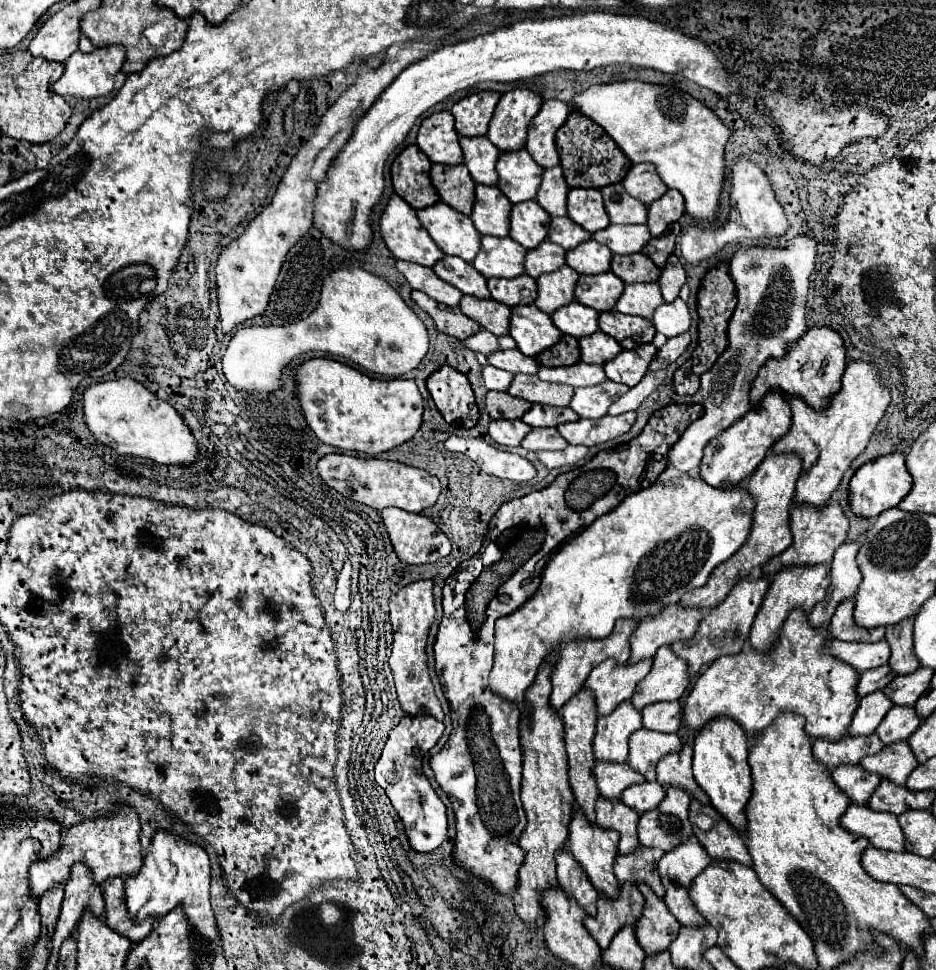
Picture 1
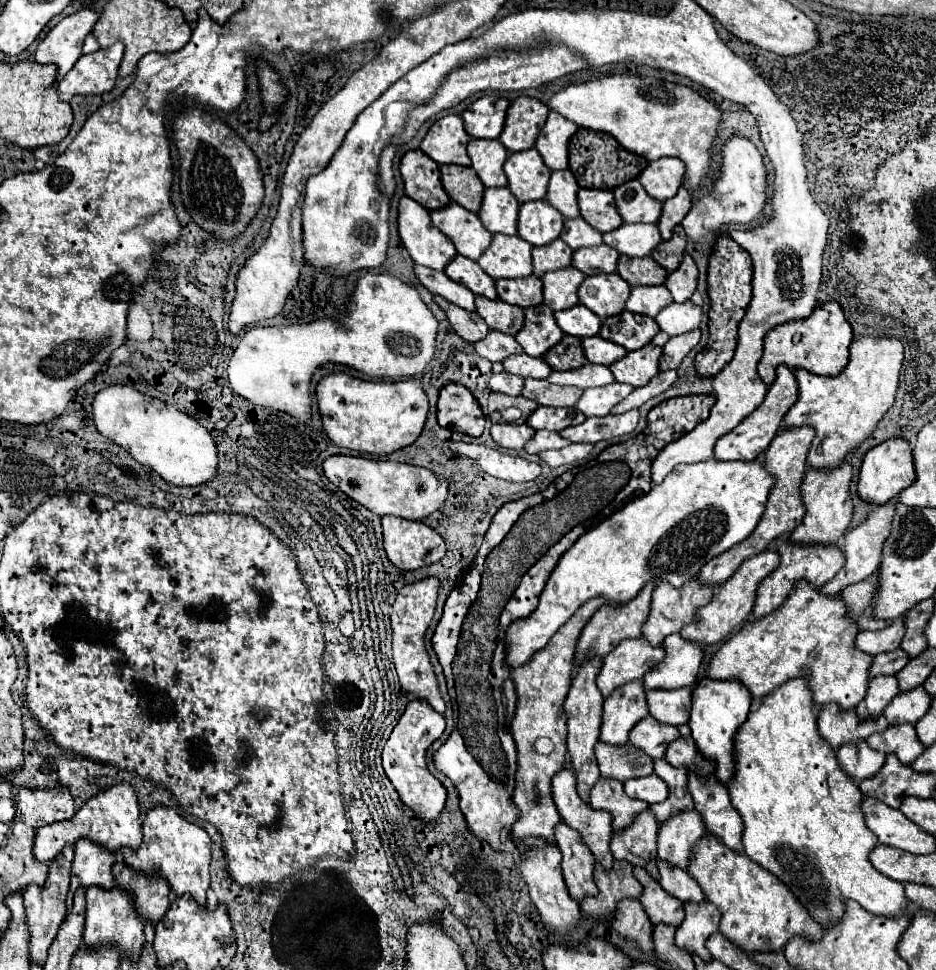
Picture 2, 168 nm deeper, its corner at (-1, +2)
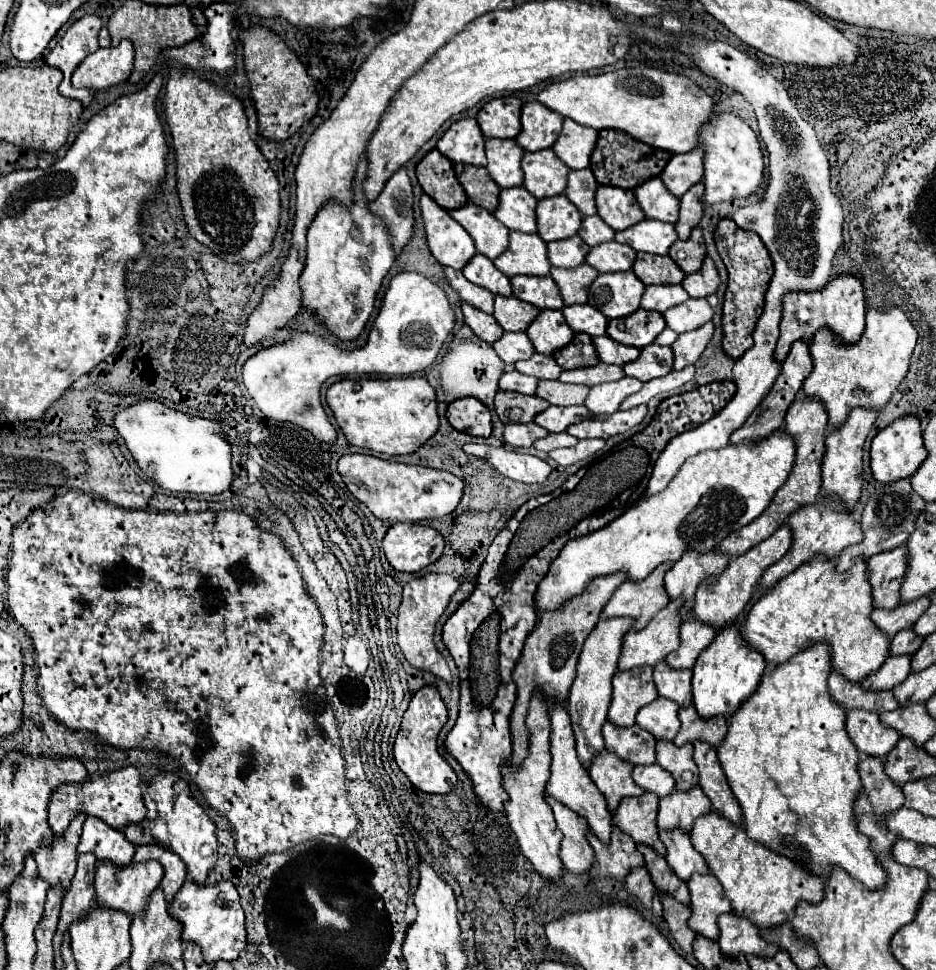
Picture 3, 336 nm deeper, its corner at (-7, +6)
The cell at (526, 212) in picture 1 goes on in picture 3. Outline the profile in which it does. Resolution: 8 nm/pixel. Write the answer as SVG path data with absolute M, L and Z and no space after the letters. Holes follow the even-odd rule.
M565 194L543 198L537 206L537 234L545 242L565 240L575 236L581 228L581 212L569 202Z

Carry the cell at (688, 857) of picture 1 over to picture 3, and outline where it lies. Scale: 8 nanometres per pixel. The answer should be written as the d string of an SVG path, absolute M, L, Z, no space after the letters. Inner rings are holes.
M695 786L687 792L679 792L679 790L671 790L665 798L659 800L659 814L657 814L657 826L659 830L673 830L673 828L681 828L681 830L691 830L691 824L695 818L707 814L711 810L711 802L707 798L707 794L703 790L699 790L701 786Z

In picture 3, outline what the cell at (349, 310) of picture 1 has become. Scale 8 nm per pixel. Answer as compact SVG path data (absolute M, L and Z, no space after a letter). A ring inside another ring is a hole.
M401 272L385 292L379 316L363 348L341 350L319 336L295 334L291 340L265 348L243 364L243 382L259 410L275 422L291 422L311 432L317 440L333 444L337 438L323 408L319 408L319 388L331 376L341 374L385 374L409 376L425 370L439 354L443 342L455 326L455 312L437 284L417 272Z

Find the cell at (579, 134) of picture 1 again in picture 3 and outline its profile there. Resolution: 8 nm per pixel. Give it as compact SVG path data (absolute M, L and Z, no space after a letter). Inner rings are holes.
M603 130L603 132L599 132L599 142L591 156L591 170L599 184L633 190L633 188L641 186L643 182L659 176L663 172L663 168L667 166L667 162L671 160L671 156L673 156L671 152L663 152L659 148L647 146L647 144L631 138L625 132Z

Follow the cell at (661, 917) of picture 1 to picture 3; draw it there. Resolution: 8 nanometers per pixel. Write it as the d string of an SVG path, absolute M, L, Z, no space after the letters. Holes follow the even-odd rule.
M639 844L639 852L645 856L645 866L653 878L653 884L657 886L659 892L665 892L669 896L673 896L675 900L679 900L681 904L689 904L689 890L687 884L677 878L675 872L671 872L669 864L665 858L661 858L655 850L651 850L645 844Z

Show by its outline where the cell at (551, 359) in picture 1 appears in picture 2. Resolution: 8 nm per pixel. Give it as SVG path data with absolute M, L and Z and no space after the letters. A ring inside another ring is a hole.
M563 336L563 340L553 346L543 360L551 366L551 370L571 370L571 368L579 368L587 362L583 348L581 348L581 340L575 336Z

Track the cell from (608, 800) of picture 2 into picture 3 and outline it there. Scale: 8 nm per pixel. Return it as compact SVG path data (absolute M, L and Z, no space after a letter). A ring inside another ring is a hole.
M601 750L597 758L591 760L589 774L599 788L599 792L607 800L609 812L615 812L621 798L625 796L641 796L645 790L637 786L631 778L633 764L621 760L617 754L611 754L609 750Z

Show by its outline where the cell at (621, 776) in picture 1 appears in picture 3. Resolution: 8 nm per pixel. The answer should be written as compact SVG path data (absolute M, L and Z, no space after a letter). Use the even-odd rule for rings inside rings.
M611 722L603 724L605 748L615 752L619 758L631 764L653 764L655 762L655 736L643 730L639 724L619 728Z

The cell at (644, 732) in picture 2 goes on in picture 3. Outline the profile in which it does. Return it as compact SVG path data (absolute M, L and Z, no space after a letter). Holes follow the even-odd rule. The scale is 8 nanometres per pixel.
M659 696L651 704L643 706L643 710L639 710L637 724L641 728L647 728L655 738L673 740L681 728L677 710L679 710L679 704Z

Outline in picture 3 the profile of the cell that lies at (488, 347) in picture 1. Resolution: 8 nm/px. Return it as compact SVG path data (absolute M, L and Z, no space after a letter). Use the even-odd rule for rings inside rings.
M505 332L501 340L493 344L495 352L505 364L515 364L519 360L527 360L535 354L535 348L525 332Z

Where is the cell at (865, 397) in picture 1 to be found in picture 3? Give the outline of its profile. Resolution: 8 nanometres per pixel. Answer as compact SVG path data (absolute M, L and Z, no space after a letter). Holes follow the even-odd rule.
M897 306L885 312L867 310L867 326L859 342L847 344L835 336L831 328L817 330L811 340L813 372L803 382L803 396L823 400L829 412L829 426L839 428L847 414L857 406L883 408L907 374L909 360L917 342L917 330Z

